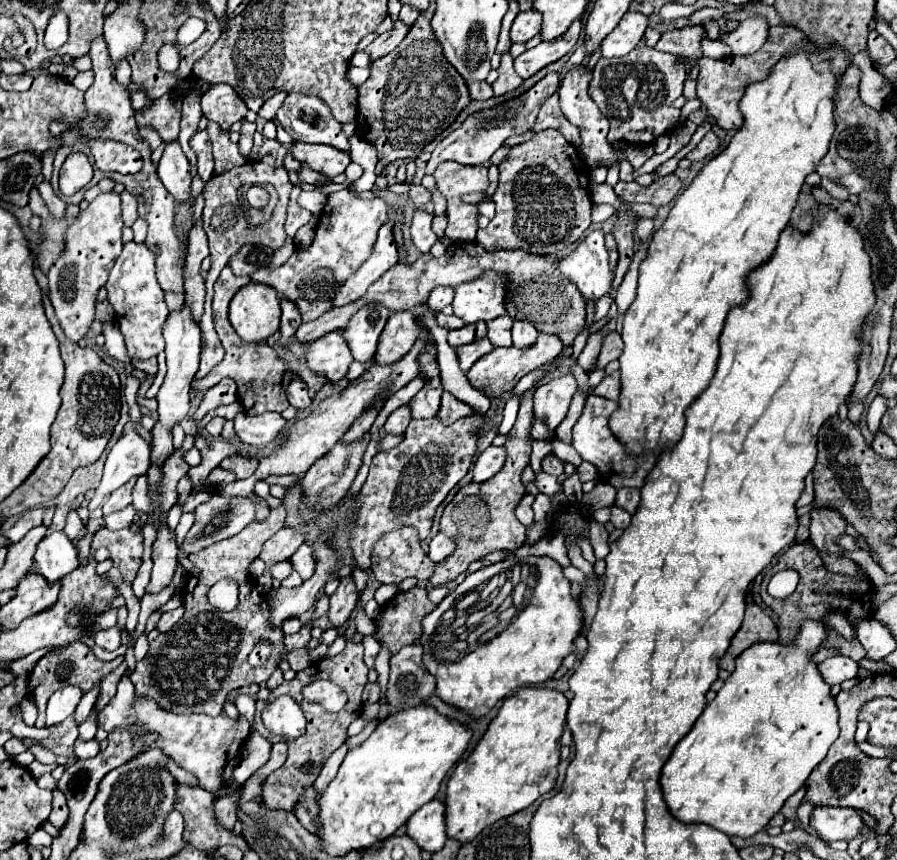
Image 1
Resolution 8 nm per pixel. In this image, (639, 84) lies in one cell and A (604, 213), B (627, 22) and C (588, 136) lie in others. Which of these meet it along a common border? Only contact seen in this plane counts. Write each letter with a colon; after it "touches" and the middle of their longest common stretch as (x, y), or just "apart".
A: apart
B: touches (620, 56)
C: touches (599, 109)

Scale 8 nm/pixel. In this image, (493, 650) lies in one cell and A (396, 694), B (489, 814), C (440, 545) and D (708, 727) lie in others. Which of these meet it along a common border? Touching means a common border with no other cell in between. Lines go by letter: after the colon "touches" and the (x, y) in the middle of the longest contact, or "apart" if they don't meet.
A: touches (426, 668)
B: touches (517, 689)
C: apart
D: apart

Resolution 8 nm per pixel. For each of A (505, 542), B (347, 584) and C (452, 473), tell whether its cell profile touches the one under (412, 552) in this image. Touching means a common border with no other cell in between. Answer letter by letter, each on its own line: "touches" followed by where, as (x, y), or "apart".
A: touches (432, 571)
B: apart
C: touches (387, 532)

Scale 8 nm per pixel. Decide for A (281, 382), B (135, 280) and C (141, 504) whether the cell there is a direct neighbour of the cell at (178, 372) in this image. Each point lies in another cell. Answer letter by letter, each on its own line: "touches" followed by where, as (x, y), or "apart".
A: touches (191, 384)
B: touches (161, 330)
C: touches (149, 488)

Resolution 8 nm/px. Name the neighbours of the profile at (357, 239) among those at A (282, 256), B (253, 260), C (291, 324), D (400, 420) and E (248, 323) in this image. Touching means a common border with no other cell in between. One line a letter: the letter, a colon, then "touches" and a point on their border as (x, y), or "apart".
A: touches (283, 262)
B: touches (258, 269)
C: touches (294, 304)
D: apart
E: touches (268, 286)

